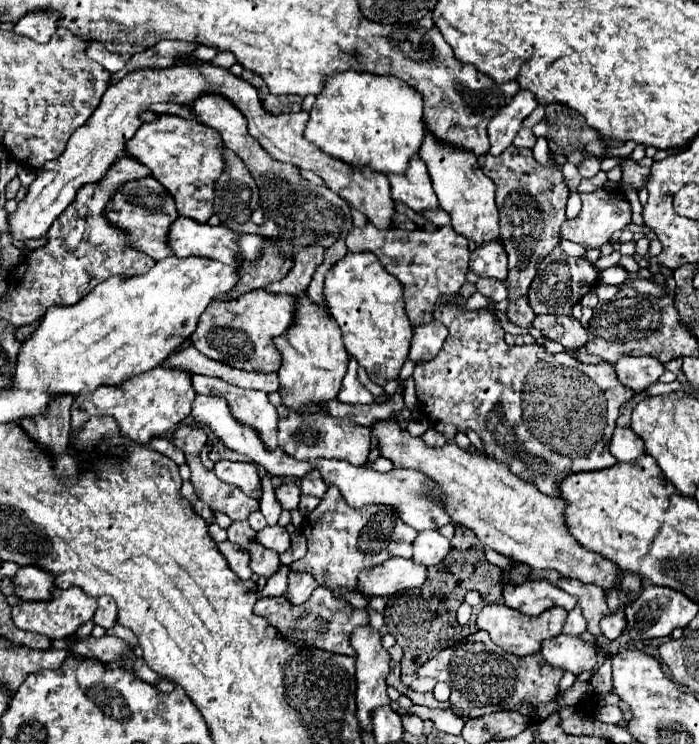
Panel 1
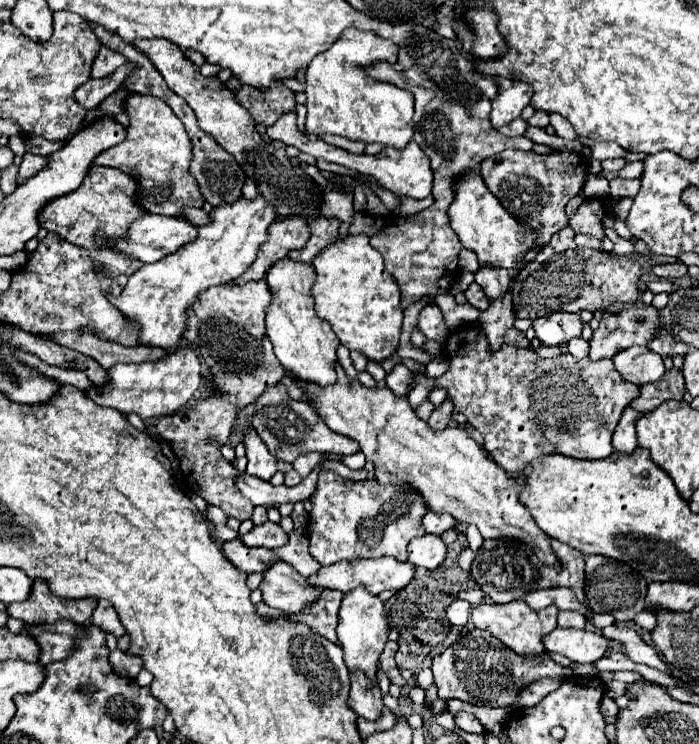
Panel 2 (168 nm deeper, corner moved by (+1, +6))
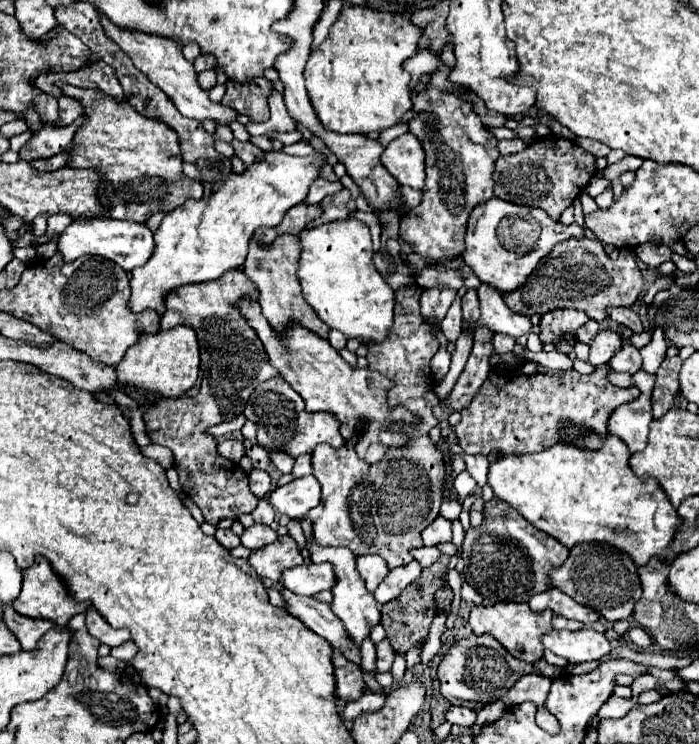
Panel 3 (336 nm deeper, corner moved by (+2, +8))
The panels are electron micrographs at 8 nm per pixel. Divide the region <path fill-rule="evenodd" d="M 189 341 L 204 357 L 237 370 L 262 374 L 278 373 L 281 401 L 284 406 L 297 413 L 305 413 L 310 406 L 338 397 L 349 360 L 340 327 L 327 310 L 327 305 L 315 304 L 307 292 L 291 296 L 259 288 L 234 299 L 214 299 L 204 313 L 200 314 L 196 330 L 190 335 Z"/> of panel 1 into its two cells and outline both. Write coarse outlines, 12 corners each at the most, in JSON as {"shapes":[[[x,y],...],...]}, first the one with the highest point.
{"shapes":[[[295,296],[214,299],[189,341],[237,370],[277,373]],[[307,292],[274,342],[284,406],[338,397],[349,354]]]}

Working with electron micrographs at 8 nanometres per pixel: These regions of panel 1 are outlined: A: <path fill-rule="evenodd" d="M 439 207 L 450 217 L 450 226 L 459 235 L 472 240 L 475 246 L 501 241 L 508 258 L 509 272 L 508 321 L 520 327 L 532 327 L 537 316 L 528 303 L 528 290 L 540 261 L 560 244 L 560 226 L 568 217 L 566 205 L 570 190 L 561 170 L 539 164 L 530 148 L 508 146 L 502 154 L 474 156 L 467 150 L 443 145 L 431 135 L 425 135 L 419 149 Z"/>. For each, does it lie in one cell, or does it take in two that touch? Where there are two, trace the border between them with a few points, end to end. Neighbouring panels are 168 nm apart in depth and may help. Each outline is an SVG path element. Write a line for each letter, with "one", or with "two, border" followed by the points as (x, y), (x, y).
A: two, border (477, 157), (477, 166), (495, 186), (494, 200), (499, 215), (501, 240)

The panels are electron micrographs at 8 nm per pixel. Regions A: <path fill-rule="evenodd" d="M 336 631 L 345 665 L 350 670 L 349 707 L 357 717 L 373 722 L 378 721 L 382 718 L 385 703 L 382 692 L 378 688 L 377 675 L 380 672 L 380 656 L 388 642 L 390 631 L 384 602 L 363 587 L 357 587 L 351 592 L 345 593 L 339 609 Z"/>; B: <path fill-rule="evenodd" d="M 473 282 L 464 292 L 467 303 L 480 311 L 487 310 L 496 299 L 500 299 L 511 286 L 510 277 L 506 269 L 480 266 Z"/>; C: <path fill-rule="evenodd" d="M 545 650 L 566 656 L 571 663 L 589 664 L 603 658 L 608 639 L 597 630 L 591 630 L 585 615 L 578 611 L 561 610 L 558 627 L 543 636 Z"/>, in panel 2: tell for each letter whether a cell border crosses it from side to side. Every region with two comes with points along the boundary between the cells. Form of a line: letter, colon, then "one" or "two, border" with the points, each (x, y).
A: two, border (350, 673), (360, 670), (377, 685)
B: two, border (474, 282), (483, 292), (492, 302)
C: two, border (557, 627), (575, 627), (579, 629), (587, 627)

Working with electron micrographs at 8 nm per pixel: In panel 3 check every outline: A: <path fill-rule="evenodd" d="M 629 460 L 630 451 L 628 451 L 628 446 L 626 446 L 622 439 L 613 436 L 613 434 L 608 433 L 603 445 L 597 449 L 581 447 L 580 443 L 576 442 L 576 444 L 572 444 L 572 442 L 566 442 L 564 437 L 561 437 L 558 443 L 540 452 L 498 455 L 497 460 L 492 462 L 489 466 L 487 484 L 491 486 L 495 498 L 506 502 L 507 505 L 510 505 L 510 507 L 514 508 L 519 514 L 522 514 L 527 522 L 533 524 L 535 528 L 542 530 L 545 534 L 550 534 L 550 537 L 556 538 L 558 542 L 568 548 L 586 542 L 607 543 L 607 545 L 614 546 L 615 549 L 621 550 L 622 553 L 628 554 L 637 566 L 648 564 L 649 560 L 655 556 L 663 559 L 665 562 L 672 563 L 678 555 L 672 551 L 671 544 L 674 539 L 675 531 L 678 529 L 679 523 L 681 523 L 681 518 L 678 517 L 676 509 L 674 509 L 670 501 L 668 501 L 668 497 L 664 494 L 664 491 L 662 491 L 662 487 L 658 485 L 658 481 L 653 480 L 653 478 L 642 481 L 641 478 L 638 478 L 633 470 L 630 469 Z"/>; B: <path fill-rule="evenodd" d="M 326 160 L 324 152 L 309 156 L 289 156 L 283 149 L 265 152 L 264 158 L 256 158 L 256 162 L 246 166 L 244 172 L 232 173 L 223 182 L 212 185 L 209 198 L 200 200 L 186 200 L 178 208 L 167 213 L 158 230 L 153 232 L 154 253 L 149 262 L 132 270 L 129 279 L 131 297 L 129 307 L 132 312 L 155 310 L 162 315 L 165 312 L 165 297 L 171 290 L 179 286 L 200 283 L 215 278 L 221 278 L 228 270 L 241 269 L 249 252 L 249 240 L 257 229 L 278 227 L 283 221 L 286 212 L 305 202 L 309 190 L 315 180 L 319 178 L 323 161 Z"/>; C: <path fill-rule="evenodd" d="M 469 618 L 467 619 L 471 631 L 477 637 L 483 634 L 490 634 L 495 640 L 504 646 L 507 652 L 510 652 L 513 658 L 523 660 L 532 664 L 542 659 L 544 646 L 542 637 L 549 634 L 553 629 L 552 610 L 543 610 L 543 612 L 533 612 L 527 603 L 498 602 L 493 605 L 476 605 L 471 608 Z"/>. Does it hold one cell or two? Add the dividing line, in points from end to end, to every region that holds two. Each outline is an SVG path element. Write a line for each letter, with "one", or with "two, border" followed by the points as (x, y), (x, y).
A: one
B: one
C: one

